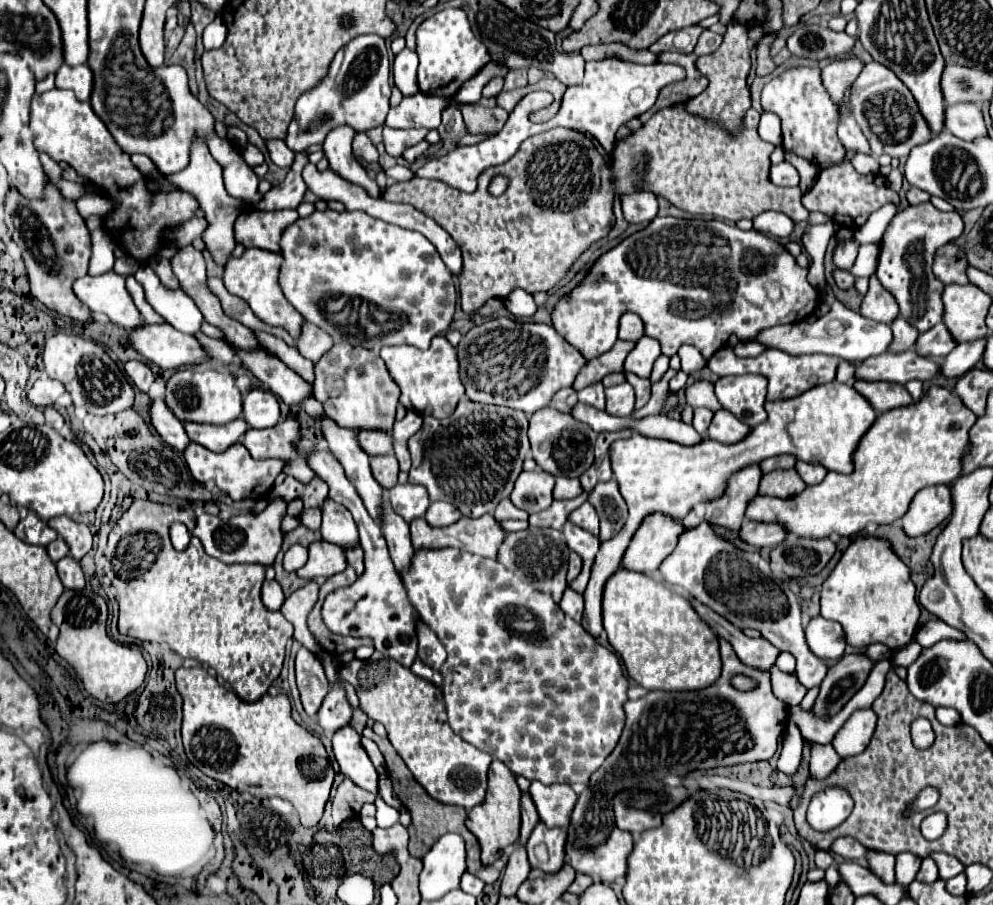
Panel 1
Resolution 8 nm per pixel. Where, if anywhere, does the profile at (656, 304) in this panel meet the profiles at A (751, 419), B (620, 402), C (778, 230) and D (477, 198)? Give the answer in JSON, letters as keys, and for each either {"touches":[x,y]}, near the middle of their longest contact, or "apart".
{"A":{"touches":[751,373]},"B":"apart","C":{"touches":[763,233]},"D":{"touches":[715,217]}}

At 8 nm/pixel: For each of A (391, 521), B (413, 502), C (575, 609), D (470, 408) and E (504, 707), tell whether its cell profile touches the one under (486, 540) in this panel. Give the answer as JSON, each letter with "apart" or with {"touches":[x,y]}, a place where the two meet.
{"A":{"touches":[410,538]},"B":{"touches":[415,518]},"C":"apart","D":{"touches":[477,517]},"E":{"touches":[451,547]}}

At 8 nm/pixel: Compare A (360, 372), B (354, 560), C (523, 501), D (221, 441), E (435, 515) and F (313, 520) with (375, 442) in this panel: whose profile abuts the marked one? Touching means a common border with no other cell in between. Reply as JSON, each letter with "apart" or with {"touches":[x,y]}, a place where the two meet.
{"A":{"touches":[375,429]},"B":"apart","C":"apart","D":"apart","E":"apart","F":"apart"}

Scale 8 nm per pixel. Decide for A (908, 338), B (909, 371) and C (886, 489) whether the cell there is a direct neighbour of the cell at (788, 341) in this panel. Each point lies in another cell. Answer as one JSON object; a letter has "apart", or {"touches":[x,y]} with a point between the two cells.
{"A":{"touches":[891,338]},"B":{"touches":[871,356]},"C":"apart"}

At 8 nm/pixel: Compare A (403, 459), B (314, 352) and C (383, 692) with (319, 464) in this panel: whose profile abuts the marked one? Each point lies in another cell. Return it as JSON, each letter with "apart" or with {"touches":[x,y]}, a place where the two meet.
{"A":"apart","B":"apart","C":{"touches":[392,658]}}

